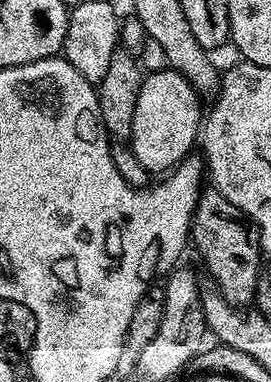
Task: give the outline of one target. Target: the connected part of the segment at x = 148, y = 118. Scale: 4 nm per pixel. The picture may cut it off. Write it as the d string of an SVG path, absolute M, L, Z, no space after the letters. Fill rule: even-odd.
M166 68L144 75L139 88L139 100L135 103L131 136L127 142L132 147L135 159L150 175L164 175L194 153L203 125L203 106L201 110L200 100L196 88L177 70Z

